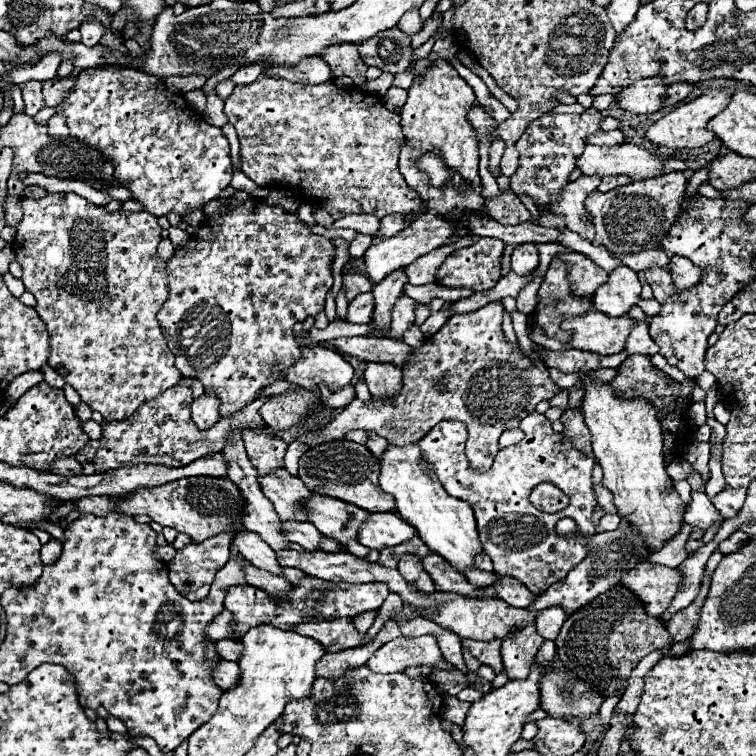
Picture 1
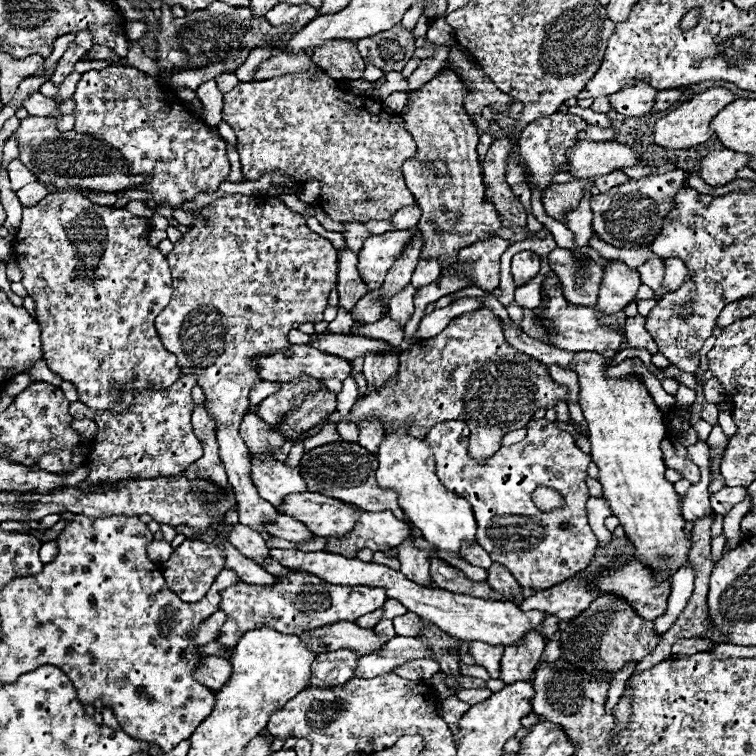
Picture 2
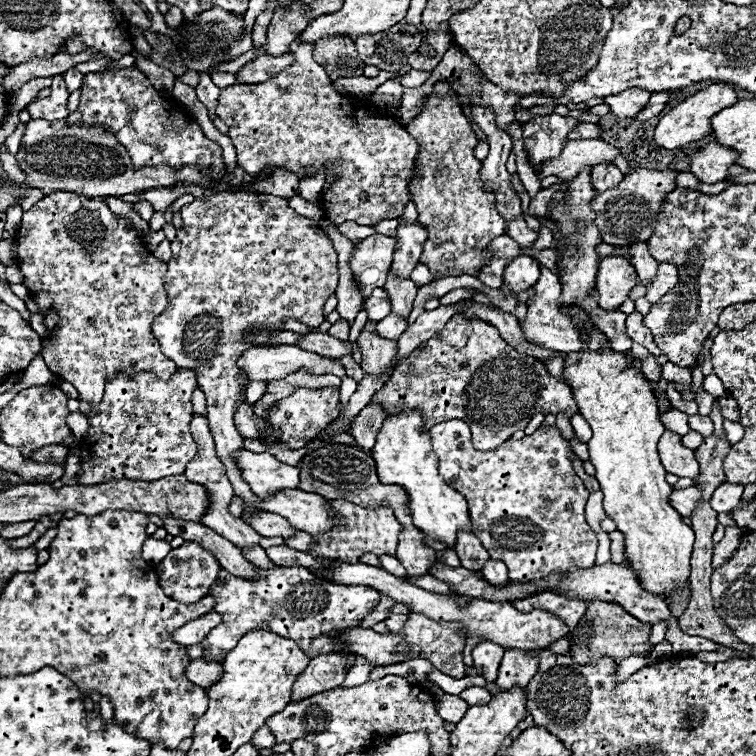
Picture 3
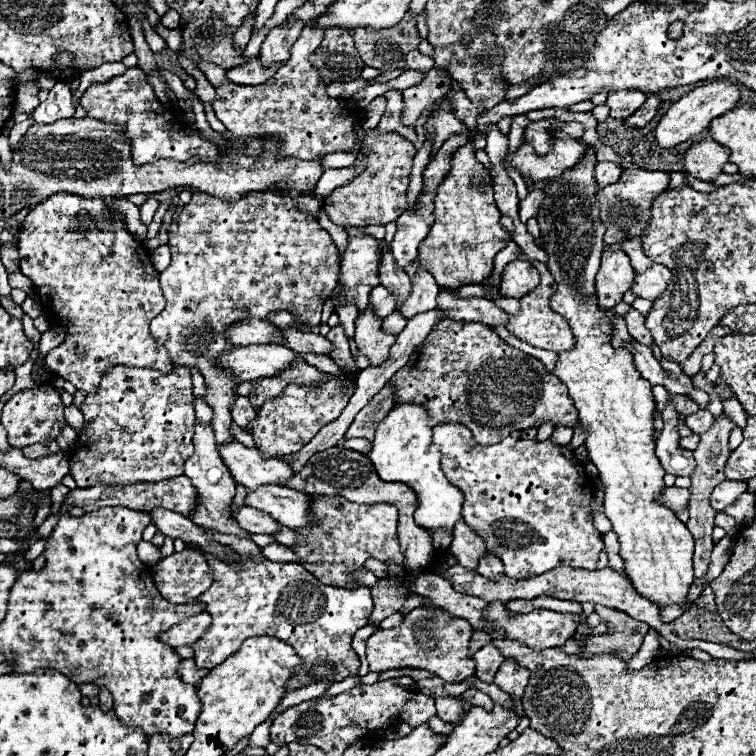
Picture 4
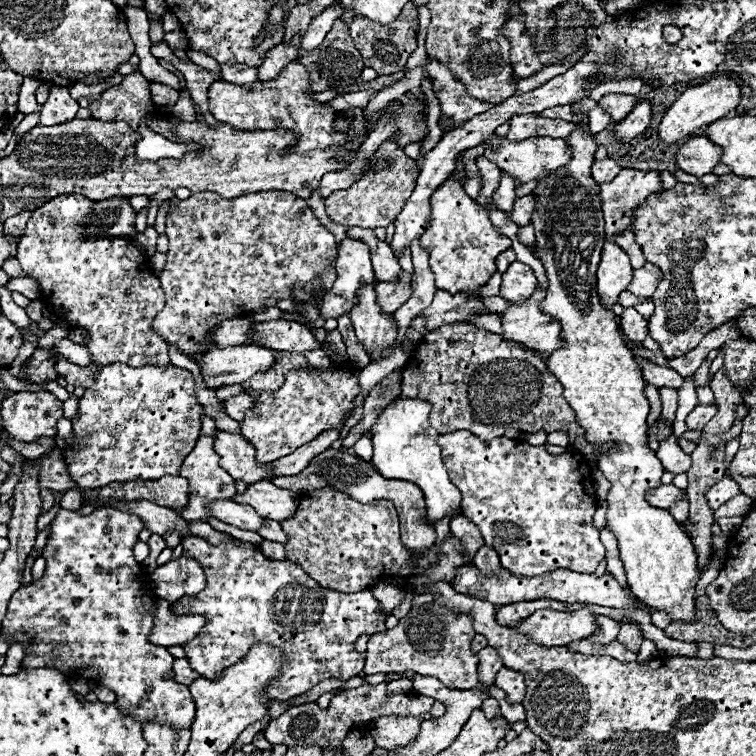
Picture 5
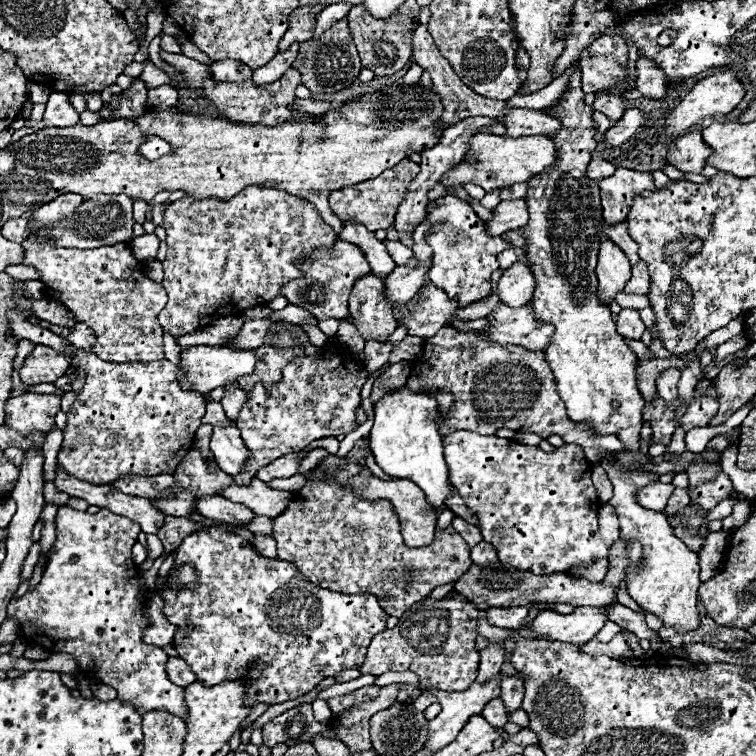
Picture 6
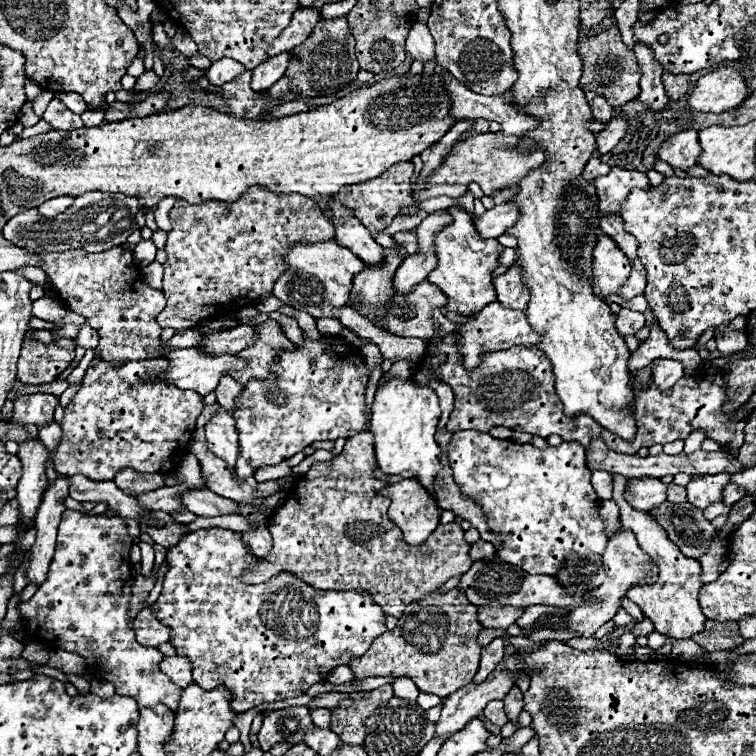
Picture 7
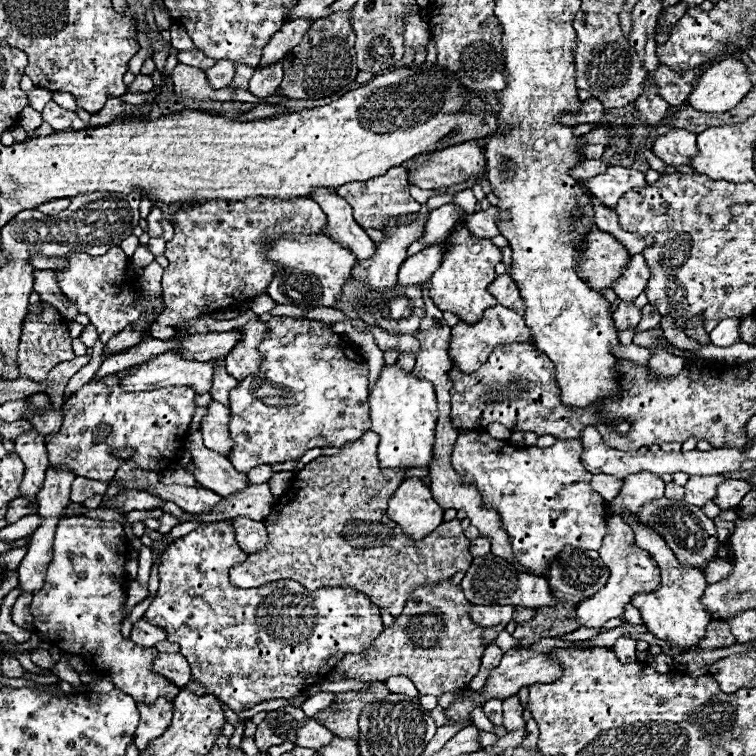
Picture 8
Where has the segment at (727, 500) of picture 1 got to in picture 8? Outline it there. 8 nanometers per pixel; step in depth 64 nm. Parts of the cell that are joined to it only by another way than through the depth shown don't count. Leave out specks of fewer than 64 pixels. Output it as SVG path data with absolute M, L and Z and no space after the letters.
M690 476L688 484L684 486L686 488L684 500L688 504L702 508L706 502L714 500L718 484L722 484L722 480L726 480L726 476Z

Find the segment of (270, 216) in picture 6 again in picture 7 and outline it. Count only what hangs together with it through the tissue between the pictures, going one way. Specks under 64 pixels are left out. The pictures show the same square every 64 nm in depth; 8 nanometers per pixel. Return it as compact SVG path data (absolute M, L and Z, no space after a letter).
M250 186L236 202L206 200L202 204L190 204L186 200L176 200L170 210L170 222L172 230L168 232L164 246L168 260L164 264L162 288L168 302L156 320L162 328L172 328L176 332L196 328L206 318L236 314L246 306L254 306L260 300L270 298L278 276L290 270L284 258L294 244L334 240L334 226L324 218L314 200L298 194L276 194L262 186Z

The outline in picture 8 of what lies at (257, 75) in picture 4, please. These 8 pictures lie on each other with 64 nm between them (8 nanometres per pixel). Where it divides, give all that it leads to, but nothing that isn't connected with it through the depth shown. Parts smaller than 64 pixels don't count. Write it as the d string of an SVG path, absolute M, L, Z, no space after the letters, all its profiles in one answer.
M220 60L206 70L206 78L218 90L218 88L226 88L232 82L234 72L236 72L236 66L232 60Z

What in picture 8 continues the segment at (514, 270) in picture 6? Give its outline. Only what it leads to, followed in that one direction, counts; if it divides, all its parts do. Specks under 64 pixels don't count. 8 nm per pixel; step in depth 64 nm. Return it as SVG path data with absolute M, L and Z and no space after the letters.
M512 274L496 276L496 280L490 284L490 294L498 300L498 304L516 310L518 314L524 314L524 300L520 296L520 290L512 278Z

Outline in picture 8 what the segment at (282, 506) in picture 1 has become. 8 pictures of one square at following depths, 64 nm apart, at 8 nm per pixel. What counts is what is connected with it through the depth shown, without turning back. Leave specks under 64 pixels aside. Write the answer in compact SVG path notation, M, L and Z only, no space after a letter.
M212 400L208 404L208 414L204 416L200 430L204 434L206 448L222 456L230 456L232 452L232 436L230 436L228 422L230 422L230 410L224 404Z

